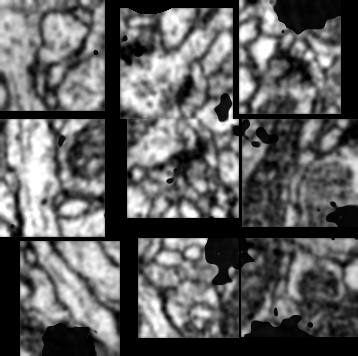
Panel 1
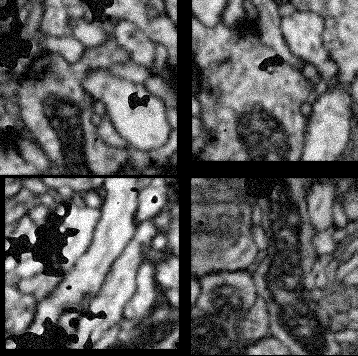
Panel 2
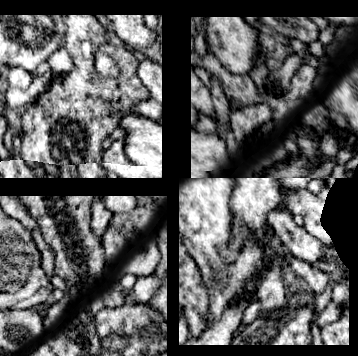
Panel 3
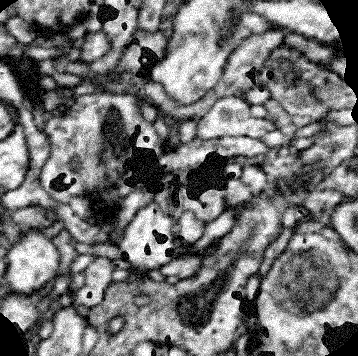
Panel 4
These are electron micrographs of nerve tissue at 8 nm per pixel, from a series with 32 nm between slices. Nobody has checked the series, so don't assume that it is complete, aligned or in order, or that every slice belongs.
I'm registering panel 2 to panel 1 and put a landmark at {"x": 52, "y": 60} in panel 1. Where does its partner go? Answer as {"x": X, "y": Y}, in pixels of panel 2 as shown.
{"x": 311, "y": 59}

